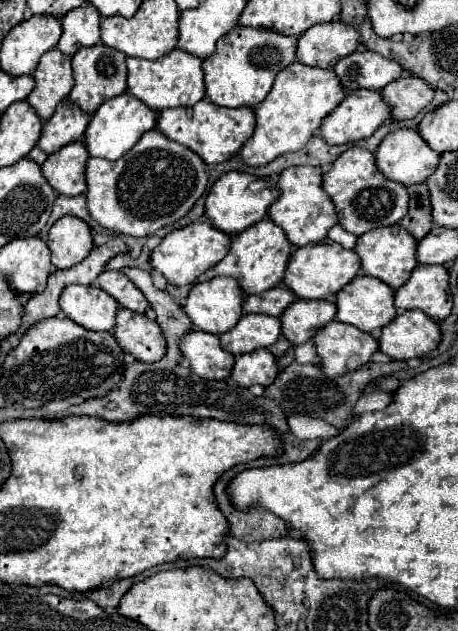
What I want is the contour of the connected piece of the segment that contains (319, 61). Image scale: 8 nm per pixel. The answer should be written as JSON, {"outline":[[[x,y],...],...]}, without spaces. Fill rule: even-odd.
{"outline":[[[339,20],[315,24],[305,30],[297,42],[297,60],[307,66],[329,68],[359,46],[359,32]]]}

